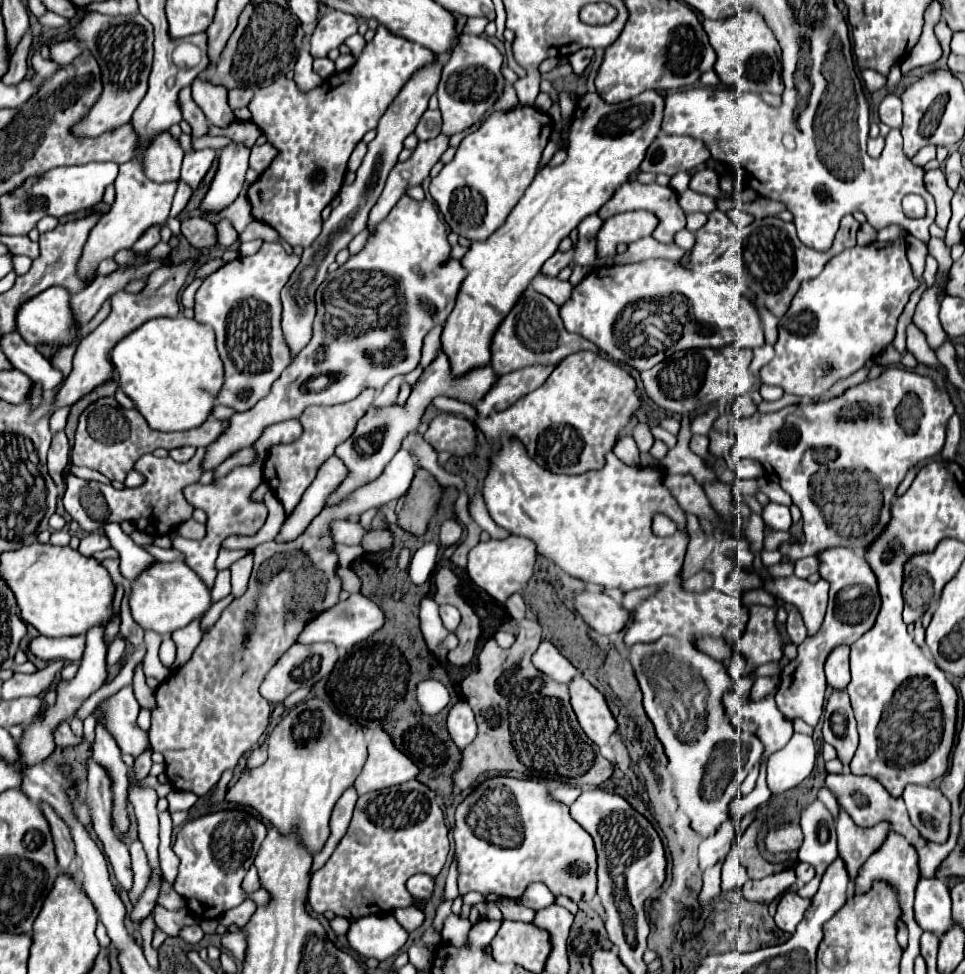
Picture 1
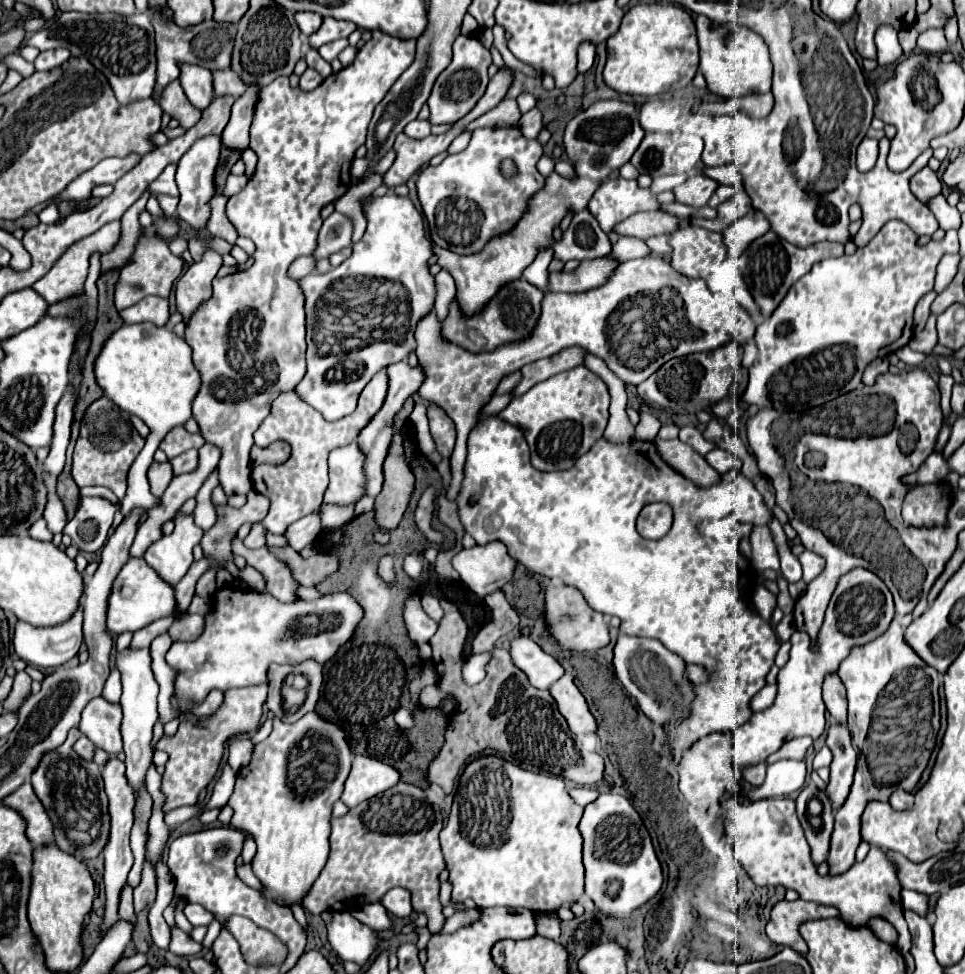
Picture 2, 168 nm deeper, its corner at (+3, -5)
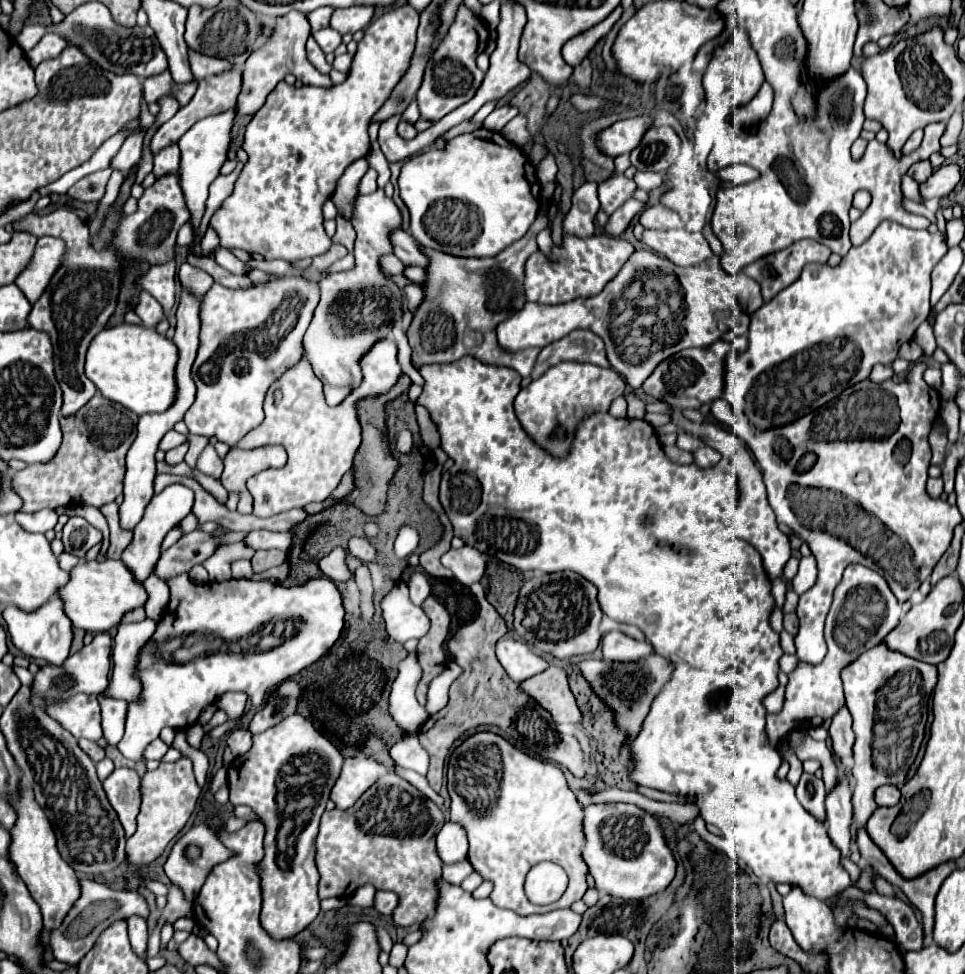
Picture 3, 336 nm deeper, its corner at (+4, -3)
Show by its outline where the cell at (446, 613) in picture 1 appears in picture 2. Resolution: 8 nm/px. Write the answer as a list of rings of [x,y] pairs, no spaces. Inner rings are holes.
[[[423,596],[421,604],[423,604],[423,610],[425,610],[435,622],[439,622],[439,620],[443,618],[443,608],[439,606],[439,602],[437,602],[435,596]]]

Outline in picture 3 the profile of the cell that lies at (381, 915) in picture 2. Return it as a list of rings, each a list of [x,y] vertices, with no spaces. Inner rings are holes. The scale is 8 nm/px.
[[[364,884],[364,886],[360,886],[352,896],[350,896],[350,904],[358,904],[358,906],[362,906],[362,908],[368,908],[368,906],[372,906],[372,902],[374,902],[374,892],[376,892],[376,888],[372,886],[372,884]]]

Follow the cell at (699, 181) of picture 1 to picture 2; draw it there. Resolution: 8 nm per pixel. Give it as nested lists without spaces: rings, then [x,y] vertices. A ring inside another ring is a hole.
[[[693,176],[689,180],[685,180],[681,186],[677,186],[673,192],[677,196],[677,202],[695,206],[695,208],[703,208],[707,206],[711,194],[715,192],[719,184],[707,176]]]

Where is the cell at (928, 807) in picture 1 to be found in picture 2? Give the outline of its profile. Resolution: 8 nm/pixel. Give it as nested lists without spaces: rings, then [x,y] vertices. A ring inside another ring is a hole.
[[[899,790],[895,794],[891,794],[891,800],[889,804],[895,808],[895,810],[911,810],[913,804],[915,804],[915,798],[911,792],[905,792],[905,790]]]

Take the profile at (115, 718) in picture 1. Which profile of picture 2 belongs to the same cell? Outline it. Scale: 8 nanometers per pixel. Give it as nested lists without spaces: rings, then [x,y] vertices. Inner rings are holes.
[[[103,696],[91,700],[79,722],[79,730],[101,750],[107,754],[117,756],[123,752],[123,738],[121,738],[121,704],[107,702]]]

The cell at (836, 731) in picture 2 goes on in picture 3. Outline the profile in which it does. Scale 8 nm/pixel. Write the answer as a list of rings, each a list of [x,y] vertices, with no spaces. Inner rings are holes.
[[[842,776],[836,790],[826,796],[826,824],[828,836],[842,852],[842,858],[850,852],[850,826],[852,826],[852,802],[848,780]]]

